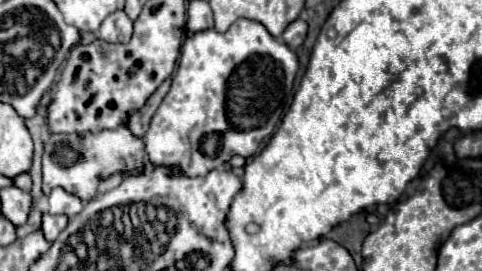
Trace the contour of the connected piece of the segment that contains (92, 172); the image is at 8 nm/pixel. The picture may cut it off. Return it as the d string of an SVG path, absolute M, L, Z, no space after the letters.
M127 123L115 129L101 129L97 133L51 133L45 143L43 153L43 193L49 195L51 189L63 187L67 193L79 197L81 201L91 201L97 197L97 185L115 173L129 173L143 167L145 139L135 137Z

